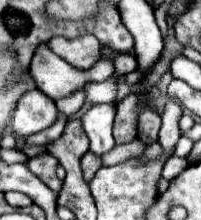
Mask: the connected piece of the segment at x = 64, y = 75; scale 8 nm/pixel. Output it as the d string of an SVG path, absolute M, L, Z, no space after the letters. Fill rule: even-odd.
M46 42L38 44L30 64L30 76L34 78L36 86L52 100L68 96L86 82L108 80L112 74L114 66L110 64L110 60L100 60L90 70L78 70L56 56Z

